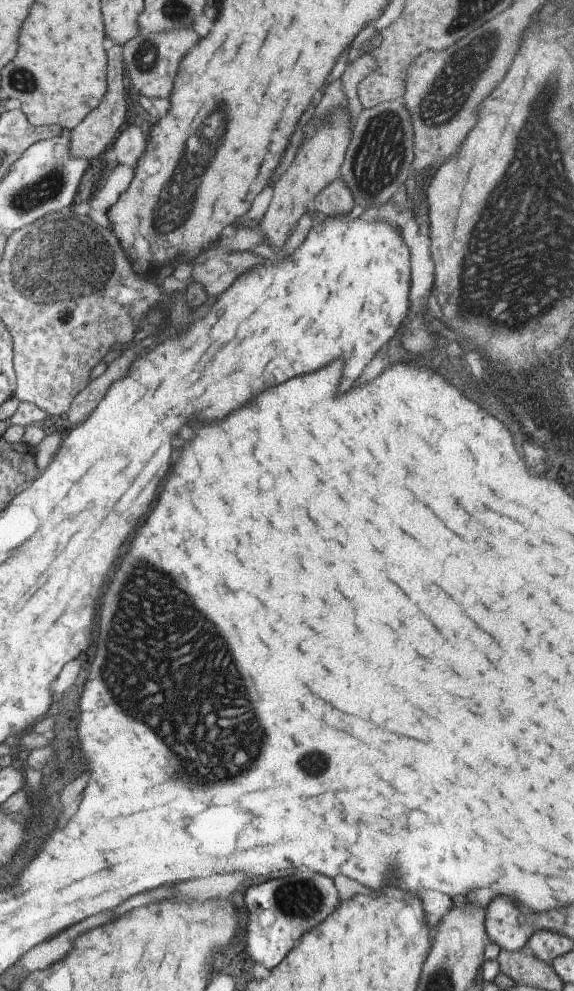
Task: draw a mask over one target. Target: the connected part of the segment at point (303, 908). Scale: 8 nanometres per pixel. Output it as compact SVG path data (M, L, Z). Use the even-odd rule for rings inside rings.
M295 870L279 880L247 888L243 896L244 910L247 911L245 952L253 962L271 970L295 946L301 934L311 930L337 908L337 902L337 892L331 880L309 870Z

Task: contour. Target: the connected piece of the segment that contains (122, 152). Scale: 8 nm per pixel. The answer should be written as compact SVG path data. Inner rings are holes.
M125 123L111 145L117 164L127 164L133 168L135 160L145 148L145 136L141 134L141 130L136 125Z

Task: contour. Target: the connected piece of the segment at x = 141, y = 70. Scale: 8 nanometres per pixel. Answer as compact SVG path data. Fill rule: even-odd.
M179 28L179 30L164 30L154 33L138 32L122 46L122 61L127 72L127 78L131 86L147 98L161 96L167 98L169 90L173 86L175 68L181 60L181 56L197 42L197 34L191 28Z

